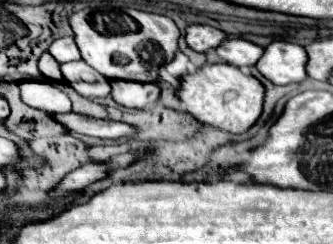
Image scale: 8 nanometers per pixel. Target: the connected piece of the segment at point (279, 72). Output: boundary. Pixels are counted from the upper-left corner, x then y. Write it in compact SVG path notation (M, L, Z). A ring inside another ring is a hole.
M276 39L258 59L258 73L274 85L290 85L306 79L306 51L300 45Z

